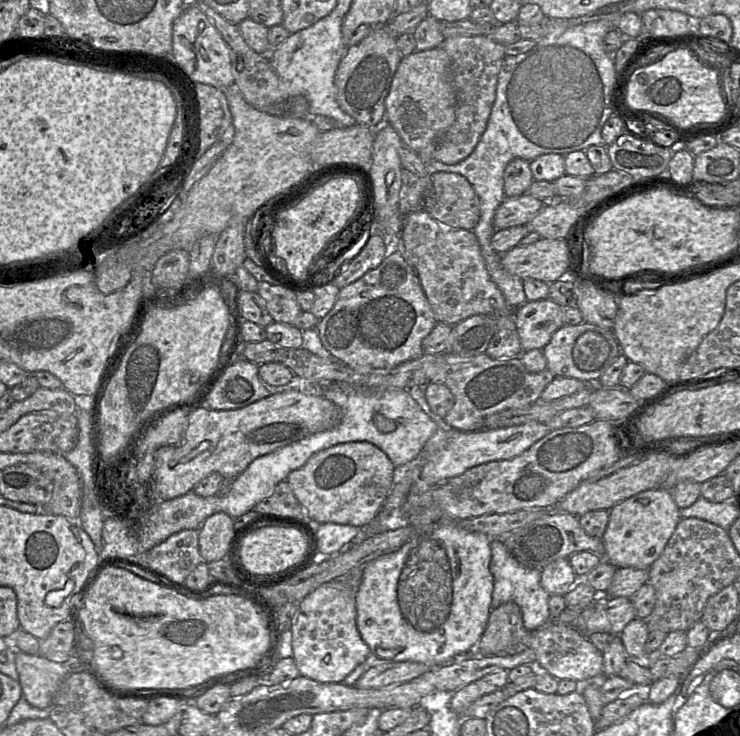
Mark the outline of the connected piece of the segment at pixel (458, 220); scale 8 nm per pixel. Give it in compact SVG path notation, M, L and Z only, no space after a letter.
M437 172L429 175L430 189L422 209L447 226L473 230L480 218L480 205L469 181L456 173Z

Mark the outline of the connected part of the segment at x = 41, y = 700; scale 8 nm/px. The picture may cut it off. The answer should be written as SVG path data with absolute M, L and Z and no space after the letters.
M15 650L15 665L22 696L38 709L47 709L68 675L63 663Z

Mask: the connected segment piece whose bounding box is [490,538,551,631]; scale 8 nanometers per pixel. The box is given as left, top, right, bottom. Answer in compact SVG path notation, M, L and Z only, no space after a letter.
M502 538L491 539L490 572L494 585L491 610L501 604L512 601L521 609L524 627L534 631L546 625L551 619L549 610L549 594L541 586L541 571L525 568L510 554Z

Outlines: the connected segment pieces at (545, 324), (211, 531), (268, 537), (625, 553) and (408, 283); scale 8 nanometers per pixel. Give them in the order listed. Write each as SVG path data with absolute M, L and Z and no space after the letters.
M550 298L537 301L526 301L515 309L515 324L523 351L543 349L552 335L564 325L564 308Z
M218 512L206 519L199 531L199 551L207 563L229 556L238 527L234 526L234 519L224 512Z
M264 527L248 534L242 541L240 555L244 566L258 574L272 574L284 571L304 561L313 546L311 534L294 527Z
M666 488L642 491L609 511L609 521L602 542L604 559L616 568L649 569L663 552L667 542L682 518L672 491Z
M393 242L389 253L375 269L357 281L340 289L333 308L319 320L315 329L323 346L340 362L359 373L395 367L423 355L422 341L436 325L434 313L414 269L400 251L400 243Z

